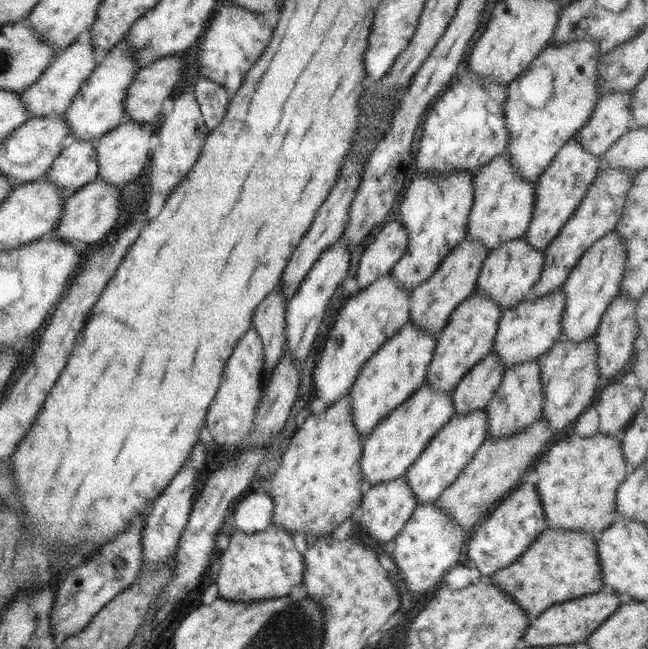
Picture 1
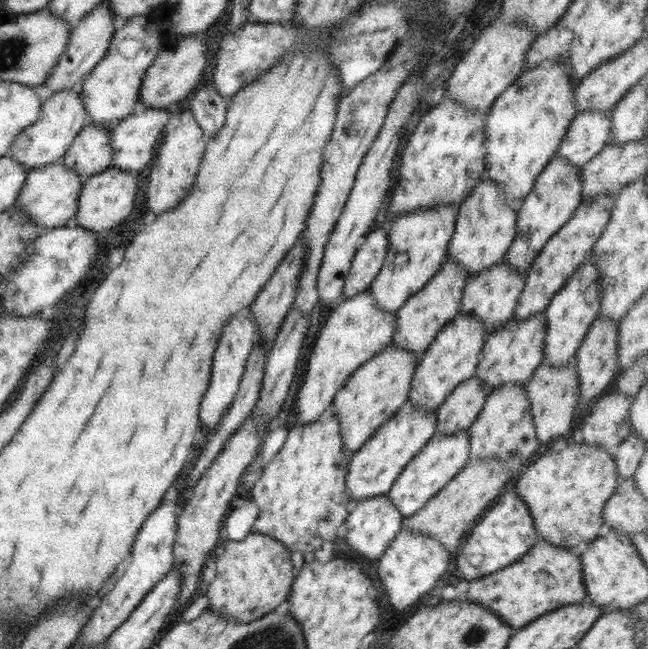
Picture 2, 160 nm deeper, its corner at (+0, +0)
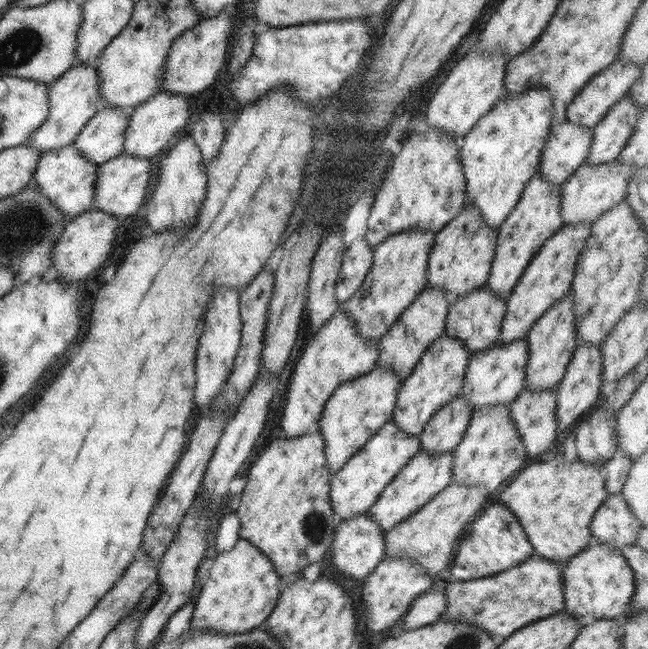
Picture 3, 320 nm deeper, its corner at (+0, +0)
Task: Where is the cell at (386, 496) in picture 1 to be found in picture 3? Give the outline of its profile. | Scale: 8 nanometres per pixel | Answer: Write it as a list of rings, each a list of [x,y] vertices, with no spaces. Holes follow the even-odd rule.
[[[369,514],[349,518],[341,521],[334,534],[334,540],[329,553],[332,556],[332,565],[343,576],[350,575],[352,580],[364,580],[383,560],[386,554],[386,533],[382,531],[376,521],[372,521]]]

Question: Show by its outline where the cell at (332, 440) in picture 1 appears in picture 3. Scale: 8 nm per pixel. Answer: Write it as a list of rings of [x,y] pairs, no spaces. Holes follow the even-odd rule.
[[[321,432],[273,440],[252,463],[247,477],[240,507],[235,510],[240,520],[240,538],[258,546],[279,576],[300,575],[306,566],[320,564],[342,521],[330,502],[332,474],[326,466]]]

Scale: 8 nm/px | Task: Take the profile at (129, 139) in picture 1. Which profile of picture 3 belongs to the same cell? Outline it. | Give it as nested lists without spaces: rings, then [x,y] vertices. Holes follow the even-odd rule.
[[[157,92],[146,102],[141,102],[139,106],[129,111],[124,153],[150,161],[154,156],[162,155],[190,127],[190,116],[193,113],[190,111],[188,97],[170,92]]]

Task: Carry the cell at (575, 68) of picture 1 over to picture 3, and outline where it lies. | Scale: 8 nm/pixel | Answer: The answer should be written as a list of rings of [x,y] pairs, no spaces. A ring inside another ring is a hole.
[[[542,87],[508,94],[498,99],[490,112],[460,139],[459,164],[462,165],[466,179],[466,204],[473,204],[481,212],[483,222],[490,228],[498,228],[506,220],[507,214],[518,204],[526,184],[538,171],[540,157],[553,124],[553,98],[550,92]]]

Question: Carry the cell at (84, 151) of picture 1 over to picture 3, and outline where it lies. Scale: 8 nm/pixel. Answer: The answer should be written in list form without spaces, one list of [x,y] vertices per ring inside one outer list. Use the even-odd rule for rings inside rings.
[[[101,105],[93,119],[86,123],[78,134],[74,146],[95,166],[116,158],[125,150],[128,116],[129,111]]]

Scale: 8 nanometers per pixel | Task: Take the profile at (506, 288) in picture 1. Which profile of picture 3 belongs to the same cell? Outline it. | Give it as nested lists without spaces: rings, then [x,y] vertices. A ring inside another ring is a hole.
[[[483,285],[468,294],[459,296],[454,304],[449,307],[446,317],[446,330],[444,336],[457,338],[466,346],[472,355],[482,352],[499,341],[502,321],[507,311],[506,298],[495,296]]]

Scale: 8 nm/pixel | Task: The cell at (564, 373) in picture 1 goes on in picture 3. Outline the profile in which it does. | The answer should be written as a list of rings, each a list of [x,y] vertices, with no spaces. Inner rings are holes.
[[[527,386],[521,390],[521,393],[509,403],[509,415],[525,446],[528,457],[542,454],[545,450],[555,448],[555,439],[559,434],[556,410],[557,390],[547,388],[546,390],[532,390]]]

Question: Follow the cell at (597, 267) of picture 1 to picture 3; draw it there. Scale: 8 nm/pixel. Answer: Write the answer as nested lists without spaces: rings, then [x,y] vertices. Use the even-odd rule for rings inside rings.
[[[569,291],[562,300],[559,300],[538,318],[528,332],[525,338],[529,354],[526,365],[525,387],[527,386],[532,390],[546,390],[547,388],[553,388],[553,386],[556,387],[562,380],[578,346],[573,306],[573,294]]]

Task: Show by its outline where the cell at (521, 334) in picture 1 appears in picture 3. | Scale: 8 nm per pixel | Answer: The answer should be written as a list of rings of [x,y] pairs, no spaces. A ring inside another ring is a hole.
[[[525,338],[513,340],[508,344],[497,343],[482,352],[474,353],[468,361],[460,395],[467,400],[467,404],[473,410],[492,404],[493,406],[508,405],[525,388],[528,357]]]

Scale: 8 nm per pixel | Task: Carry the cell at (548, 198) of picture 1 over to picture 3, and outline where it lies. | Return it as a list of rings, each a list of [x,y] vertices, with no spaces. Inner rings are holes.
[[[538,169],[526,184],[518,204],[510,211],[510,214],[507,214],[506,220],[497,228],[497,245],[491,262],[490,274],[484,284],[492,294],[507,300],[534,255],[563,226],[561,208],[559,208],[561,199],[561,186],[546,181]]]

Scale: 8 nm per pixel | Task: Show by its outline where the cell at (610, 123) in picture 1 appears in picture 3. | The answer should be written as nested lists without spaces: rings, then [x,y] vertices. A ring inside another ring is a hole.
[[[567,119],[560,123],[554,123],[540,157],[538,169],[543,178],[558,186],[566,183],[572,173],[585,162],[590,150],[591,138],[592,132],[588,127],[572,125]]]

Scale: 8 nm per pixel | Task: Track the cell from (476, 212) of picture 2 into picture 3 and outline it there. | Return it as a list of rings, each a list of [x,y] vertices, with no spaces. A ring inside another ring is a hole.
[[[466,204],[460,214],[457,214],[456,217],[435,234],[434,244],[427,262],[427,288],[441,288],[445,292],[447,301],[452,305],[459,296],[468,294],[483,286],[490,274],[497,240],[497,228],[490,228],[483,222],[481,212],[473,204]]]

